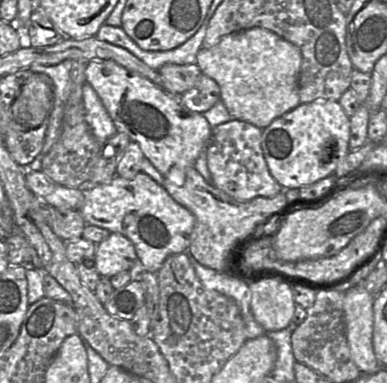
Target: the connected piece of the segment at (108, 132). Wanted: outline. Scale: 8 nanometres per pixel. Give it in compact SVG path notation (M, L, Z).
M87 82L83 86L85 120L99 141L106 142L117 133L114 122L96 91Z

